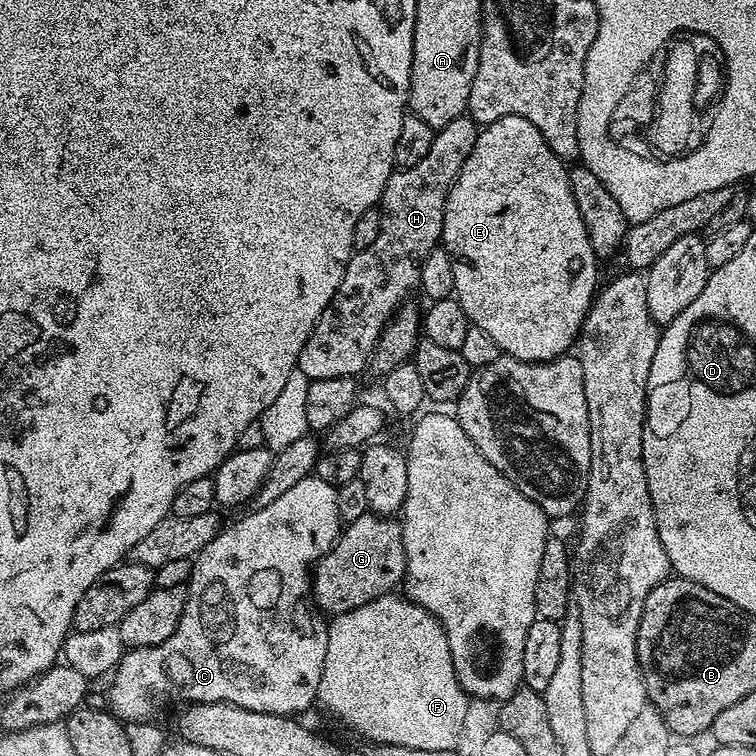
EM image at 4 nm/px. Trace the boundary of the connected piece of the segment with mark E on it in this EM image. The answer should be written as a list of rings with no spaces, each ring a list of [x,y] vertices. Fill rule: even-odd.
[[[517,116],[498,118],[492,124],[485,124],[479,129],[474,142],[474,150],[470,150],[458,178],[453,182],[452,189],[448,191],[444,207],[442,247],[450,254],[454,266],[455,299],[460,301],[471,327],[486,330],[486,334],[494,338],[494,342],[500,347],[503,355],[530,363],[549,361],[563,356],[571,349],[568,348],[571,344],[573,347],[577,343],[580,329],[584,326],[584,318],[592,308],[592,301],[598,291],[598,283],[596,284],[598,258],[590,246],[590,238],[586,234],[582,214],[578,214],[578,206],[574,206],[574,194],[570,190],[568,173],[569,169],[565,161],[556,157],[554,150],[550,150],[546,138],[542,138],[542,134],[538,134],[538,130],[530,126],[526,118]]]

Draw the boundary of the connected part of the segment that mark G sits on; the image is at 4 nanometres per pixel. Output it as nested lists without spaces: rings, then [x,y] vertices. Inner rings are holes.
[[[375,514],[354,518],[354,522],[343,525],[336,545],[329,552],[324,553],[314,565],[314,571],[310,576],[310,592],[314,597],[315,607],[321,613],[332,612],[333,617],[338,617],[358,606],[366,606],[366,602],[389,595],[395,589],[392,587],[395,584],[397,587],[403,581],[405,566],[404,533],[395,519]]]

